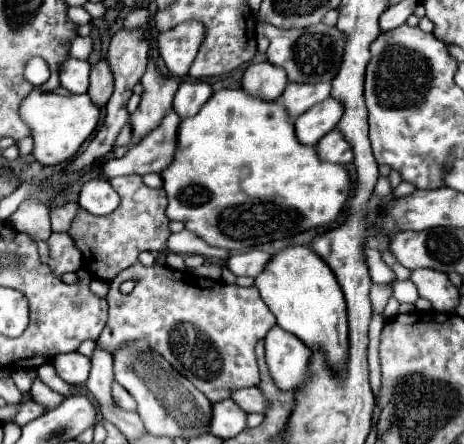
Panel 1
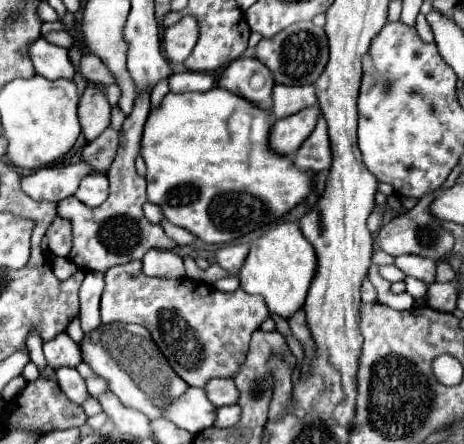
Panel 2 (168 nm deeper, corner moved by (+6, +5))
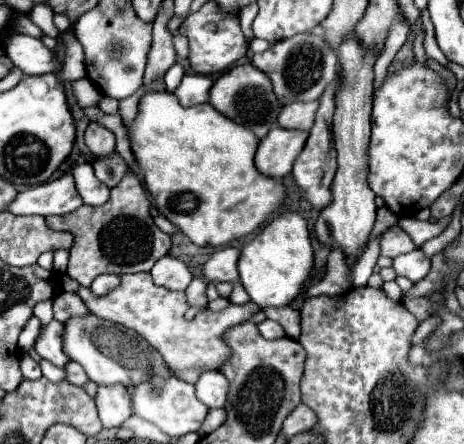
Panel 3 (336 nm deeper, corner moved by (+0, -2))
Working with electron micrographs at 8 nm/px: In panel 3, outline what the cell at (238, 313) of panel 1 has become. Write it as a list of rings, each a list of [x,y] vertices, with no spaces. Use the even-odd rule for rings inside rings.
[[[149,272],[123,274],[119,286],[101,298],[95,298],[89,288],[81,288],[77,294],[83,298],[87,308],[99,318],[111,320],[141,334],[155,350],[163,354],[175,376],[179,376],[179,372],[183,370],[219,370],[231,358],[231,348],[223,340],[223,334],[229,328],[251,320],[251,316],[259,312],[259,306],[255,302],[245,302],[241,306],[231,302],[221,312],[213,312],[207,308],[191,316],[191,304],[187,302],[185,292],[173,292],[155,286]]]

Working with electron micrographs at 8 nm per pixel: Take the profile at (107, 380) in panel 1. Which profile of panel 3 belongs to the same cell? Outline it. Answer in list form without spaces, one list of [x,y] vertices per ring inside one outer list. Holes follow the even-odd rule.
[[[103,274],[103,276],[97,276],[89,288],[91,288],[91,292],[93,292],[95,296],[105,296],[105,294],[111,292],[117,284],[119,284],[119,276]]]

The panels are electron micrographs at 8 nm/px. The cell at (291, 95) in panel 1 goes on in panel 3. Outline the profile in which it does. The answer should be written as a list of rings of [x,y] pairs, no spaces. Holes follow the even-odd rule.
[[[319,100],[285,104],[277,122],[281,128],[289,128],[289,130],[295,130],[295,128],[297,130],[311,130],[317,108],[319,108]]]

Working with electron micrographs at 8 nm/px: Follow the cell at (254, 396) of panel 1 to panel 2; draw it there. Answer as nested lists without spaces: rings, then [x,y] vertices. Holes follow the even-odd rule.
[[[209,379],[205,385],[205,393],[209,397],[209,401],[215,407],[223,407],[223,405],[235,405],[239,391],[235,387],[235,383],[231,379]]]

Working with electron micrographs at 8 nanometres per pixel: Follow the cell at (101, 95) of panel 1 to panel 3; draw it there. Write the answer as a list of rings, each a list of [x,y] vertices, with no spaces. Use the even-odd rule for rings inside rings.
[[[89,122],[85,130],[85,144],[93,156],[111,154],[115,150],[115,134],[99,122]]]

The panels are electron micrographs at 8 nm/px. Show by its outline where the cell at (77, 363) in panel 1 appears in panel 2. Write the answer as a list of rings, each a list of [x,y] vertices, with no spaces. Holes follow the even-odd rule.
[[[59,333],[57,337],[53,337],[53,341],[45,341],[43,351],[45,351],[47,365],[53,369],[77,367],[81,363],[81,349],[67,333]]]

